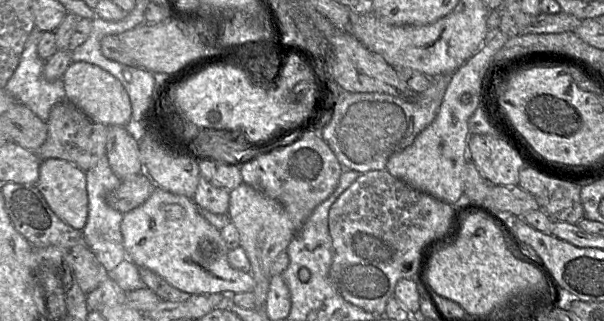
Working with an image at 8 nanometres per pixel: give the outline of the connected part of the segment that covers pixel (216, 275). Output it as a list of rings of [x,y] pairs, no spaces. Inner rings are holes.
[[[155,187],[142,205],[123,214],[120,229],[127,259],[137,267],[155,272],[183,292],[231,295],[254,290],[251,273],[230,266],[229,248],[220,230],[198,213],[192,198]]]

